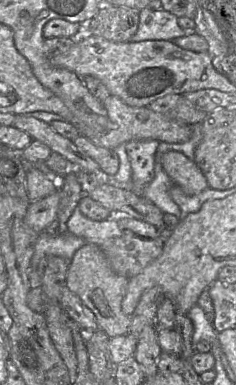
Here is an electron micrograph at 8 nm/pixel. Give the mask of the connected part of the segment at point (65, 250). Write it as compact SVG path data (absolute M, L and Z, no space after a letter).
M45 232L39 233L34 244L34 255L31 261L29 278L31 288L41 287L38 276L38 263L43 257L54 255L70 262L75 252L86 243L85 239L69 232L59 236L48 235Z

